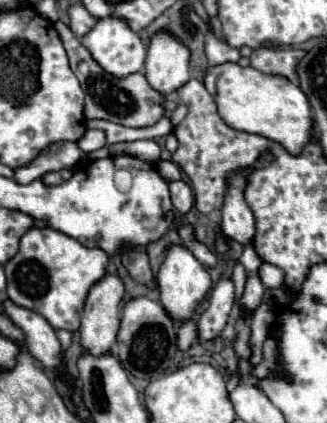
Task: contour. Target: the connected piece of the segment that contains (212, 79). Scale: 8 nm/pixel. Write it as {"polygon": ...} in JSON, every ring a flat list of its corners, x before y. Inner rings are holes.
{"polygon":[[221,63,207,71,203,83,213,95,221,119,229,127,271,139,291,155,299,155,311,141,311,105,305,93,287,77,265,75,253,67,239,67,237,63]]}

